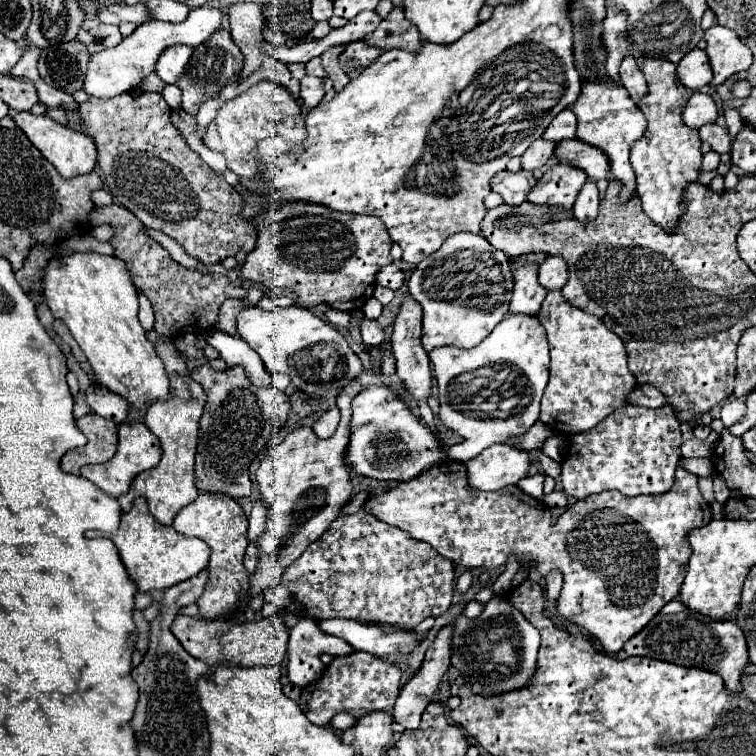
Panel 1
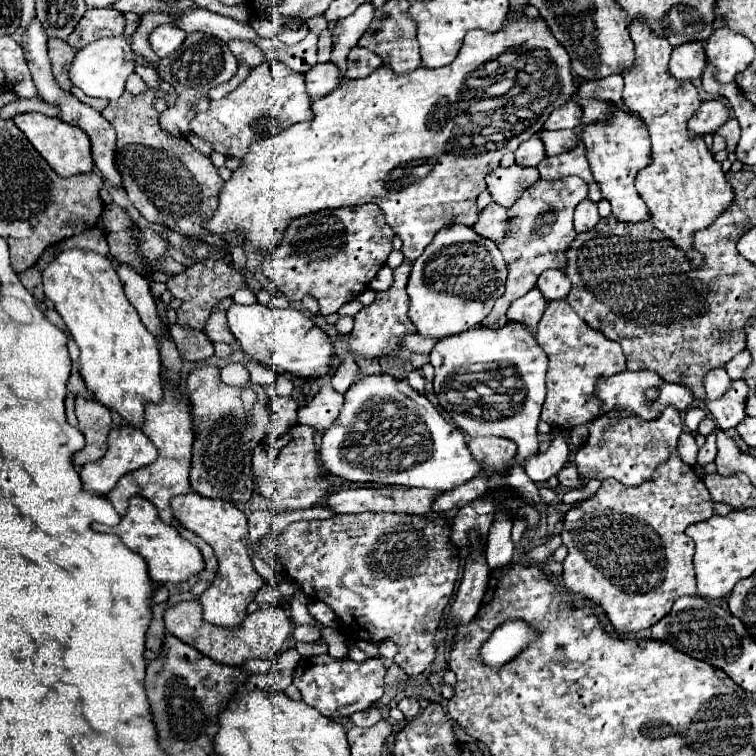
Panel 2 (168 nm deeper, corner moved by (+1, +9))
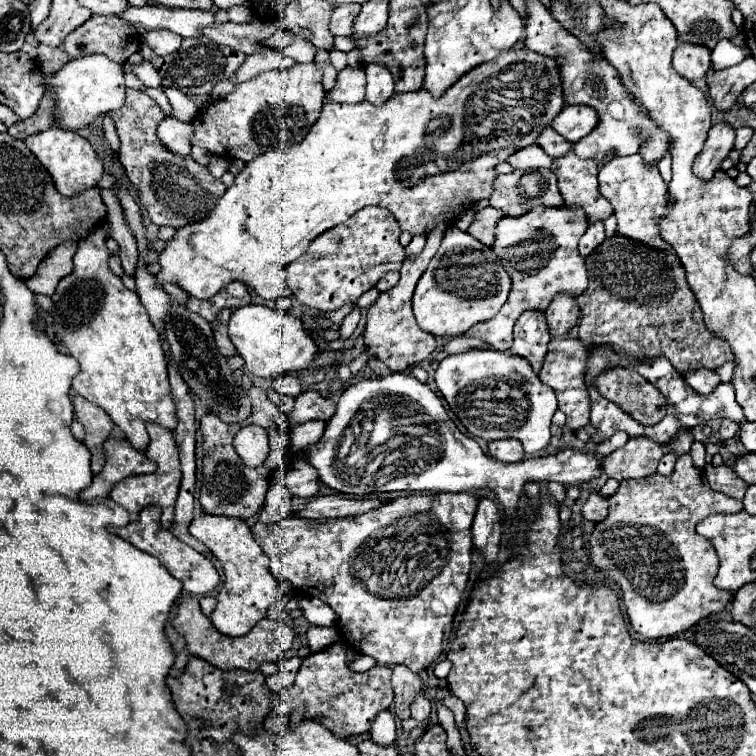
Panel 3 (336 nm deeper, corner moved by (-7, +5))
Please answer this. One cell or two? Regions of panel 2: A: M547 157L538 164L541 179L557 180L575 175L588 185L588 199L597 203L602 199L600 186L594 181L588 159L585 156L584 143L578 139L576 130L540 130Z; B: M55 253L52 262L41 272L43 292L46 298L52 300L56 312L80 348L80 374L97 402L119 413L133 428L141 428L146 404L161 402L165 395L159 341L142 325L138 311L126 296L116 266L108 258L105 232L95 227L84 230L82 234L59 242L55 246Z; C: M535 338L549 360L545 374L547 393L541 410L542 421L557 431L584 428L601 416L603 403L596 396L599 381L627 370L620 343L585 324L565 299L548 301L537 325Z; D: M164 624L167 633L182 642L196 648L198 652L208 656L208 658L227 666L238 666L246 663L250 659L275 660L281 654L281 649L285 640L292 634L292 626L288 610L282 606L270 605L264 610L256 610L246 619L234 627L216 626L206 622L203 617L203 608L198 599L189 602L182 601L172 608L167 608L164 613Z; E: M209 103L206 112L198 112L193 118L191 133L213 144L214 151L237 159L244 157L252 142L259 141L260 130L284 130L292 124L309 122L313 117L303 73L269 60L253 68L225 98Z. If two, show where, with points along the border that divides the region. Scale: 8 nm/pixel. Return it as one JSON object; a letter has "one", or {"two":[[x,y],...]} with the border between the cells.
{"A":{"two":[[580,140],[570,150],[547,157]]},"B":{"two":[[56,254],[63,249],[80,247],[93,250],[107,257]]},"C":"one","D":"one","E":"one"}

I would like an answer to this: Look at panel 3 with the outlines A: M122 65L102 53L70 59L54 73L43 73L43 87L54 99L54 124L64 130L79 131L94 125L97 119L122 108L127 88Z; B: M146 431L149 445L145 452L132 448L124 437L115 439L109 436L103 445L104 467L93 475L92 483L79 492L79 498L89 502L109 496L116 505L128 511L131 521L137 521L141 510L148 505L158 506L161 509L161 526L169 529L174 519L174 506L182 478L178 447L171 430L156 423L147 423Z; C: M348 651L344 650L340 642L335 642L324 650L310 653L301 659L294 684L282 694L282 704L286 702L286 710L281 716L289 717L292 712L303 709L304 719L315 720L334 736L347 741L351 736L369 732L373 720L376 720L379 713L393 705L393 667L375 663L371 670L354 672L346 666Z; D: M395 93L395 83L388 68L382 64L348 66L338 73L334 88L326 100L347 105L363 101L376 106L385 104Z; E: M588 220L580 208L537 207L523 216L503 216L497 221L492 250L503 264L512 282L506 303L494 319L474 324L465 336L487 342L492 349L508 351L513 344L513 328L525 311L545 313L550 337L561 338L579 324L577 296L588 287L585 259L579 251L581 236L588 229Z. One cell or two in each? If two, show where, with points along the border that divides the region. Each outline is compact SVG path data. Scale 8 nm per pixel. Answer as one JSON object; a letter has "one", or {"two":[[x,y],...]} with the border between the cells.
{"A":"one","B":{"two":[[145,452],[155,464],[155,470],[120,479],[109,495]]},"C":"one","D":{"two":[[363,67],[366,79],[365,100]]},"E":{"two":[[576,297],[567,293],[558,293],[547,305],[545,313]]}}

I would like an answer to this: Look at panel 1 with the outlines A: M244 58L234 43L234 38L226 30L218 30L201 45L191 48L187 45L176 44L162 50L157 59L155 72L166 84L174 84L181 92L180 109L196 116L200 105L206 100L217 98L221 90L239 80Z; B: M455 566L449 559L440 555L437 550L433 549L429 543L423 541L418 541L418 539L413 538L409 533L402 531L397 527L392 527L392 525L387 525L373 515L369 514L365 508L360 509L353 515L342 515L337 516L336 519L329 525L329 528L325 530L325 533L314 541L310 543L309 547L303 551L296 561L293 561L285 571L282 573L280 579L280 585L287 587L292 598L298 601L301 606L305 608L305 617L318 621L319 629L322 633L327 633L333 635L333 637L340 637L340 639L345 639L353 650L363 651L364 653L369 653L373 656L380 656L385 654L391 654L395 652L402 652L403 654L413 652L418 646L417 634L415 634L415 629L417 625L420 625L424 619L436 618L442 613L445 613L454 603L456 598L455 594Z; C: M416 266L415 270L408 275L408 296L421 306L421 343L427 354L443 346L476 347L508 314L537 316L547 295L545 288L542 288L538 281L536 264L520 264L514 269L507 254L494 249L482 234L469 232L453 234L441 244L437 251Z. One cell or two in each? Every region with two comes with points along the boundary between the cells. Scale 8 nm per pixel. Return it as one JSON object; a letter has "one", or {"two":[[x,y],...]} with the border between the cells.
{"A":{"two":[[193,48],[183,72],[174,84]]},"B":{"two":[[318,622],[322,619],[340,617],[383,627],[401,628],[405,631],[413,630]]},"C":{"two":[[514,269],[512,291],[508,313]]}}

